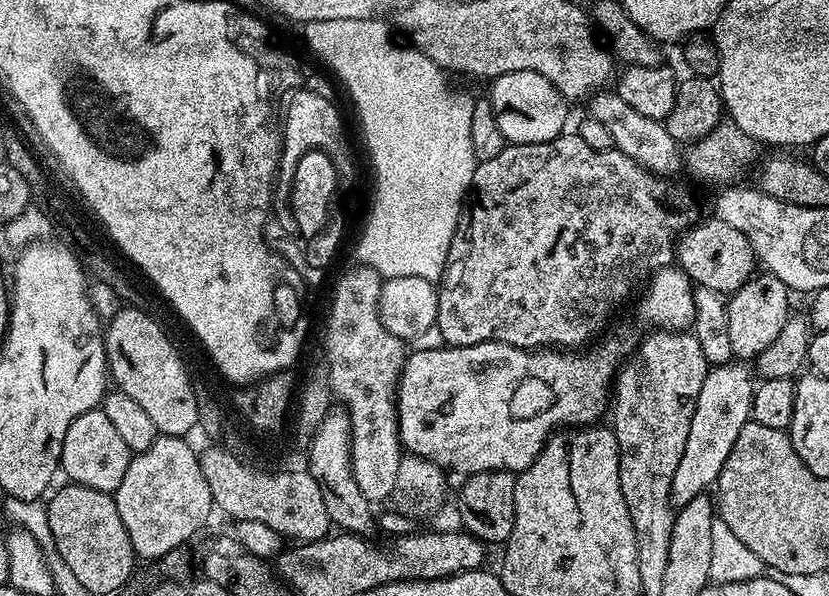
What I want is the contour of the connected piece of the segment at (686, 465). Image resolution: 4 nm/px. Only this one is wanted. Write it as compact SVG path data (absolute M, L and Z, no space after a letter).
M744 362L709 367L702 382L702 390L698 390L698 423L692 427L690 434L686 434L686 450L682 450L682 462L678 462L678 470L674 470L670 493L673 505L690 502L690 498L701 495L715 485L722 466L726 464L726 458L730 456L730 450L734 448L735 439L752 415L752 376L753 369Z

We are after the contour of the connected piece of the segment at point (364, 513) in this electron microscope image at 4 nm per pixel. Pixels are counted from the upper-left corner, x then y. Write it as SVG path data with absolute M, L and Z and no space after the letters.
M332 410L313 434L312 444L306 451L306 471L315 478L326 502L326 514L330 514L337 529L354 536L368 536L377 527L377 513L372 512L373 501L362 494L362 486L354 478L352 469L352 423L344 410Z

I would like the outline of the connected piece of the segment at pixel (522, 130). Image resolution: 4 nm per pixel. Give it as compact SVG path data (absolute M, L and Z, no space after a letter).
M514 70L510 74L497 76L491 81L490 88L494 119L508 144L550 142L565 131L569 101L564 99L564 95L554 85L546 82L542 74L534 74L534 70Z

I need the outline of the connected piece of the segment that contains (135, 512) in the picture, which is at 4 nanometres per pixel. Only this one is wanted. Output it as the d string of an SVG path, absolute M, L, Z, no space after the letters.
M157 435L149 448L133 455L130 466L126 466L122 486L114 493L122 526L126 526L130 546L134 546L141 561L156 562L166 554L183 549L184 543L199 534L208 515L214 512L200 457L188 442L182 436Z

